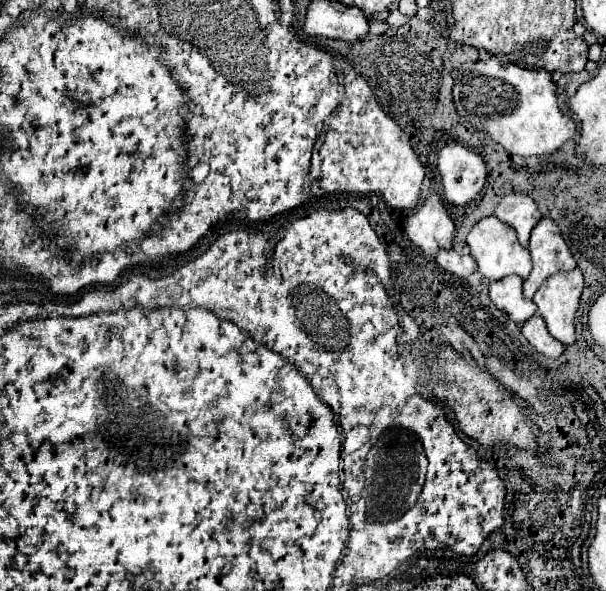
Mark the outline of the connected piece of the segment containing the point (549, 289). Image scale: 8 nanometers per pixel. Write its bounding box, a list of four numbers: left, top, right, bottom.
[532,267,582,347]

